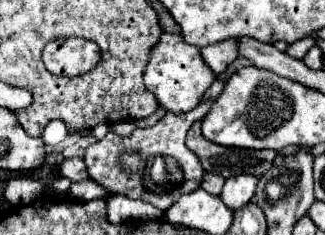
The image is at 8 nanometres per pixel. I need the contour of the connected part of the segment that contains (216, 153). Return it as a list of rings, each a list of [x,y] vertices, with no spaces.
[[[198,120],[188,130],[186,146],[198,156],[204,172],[214,172],[222,178],[238,174],[254,174],[260,178],[272,168],[272,162],[276,158],[274,150],[242,150],[214,144],[202,136]]]

